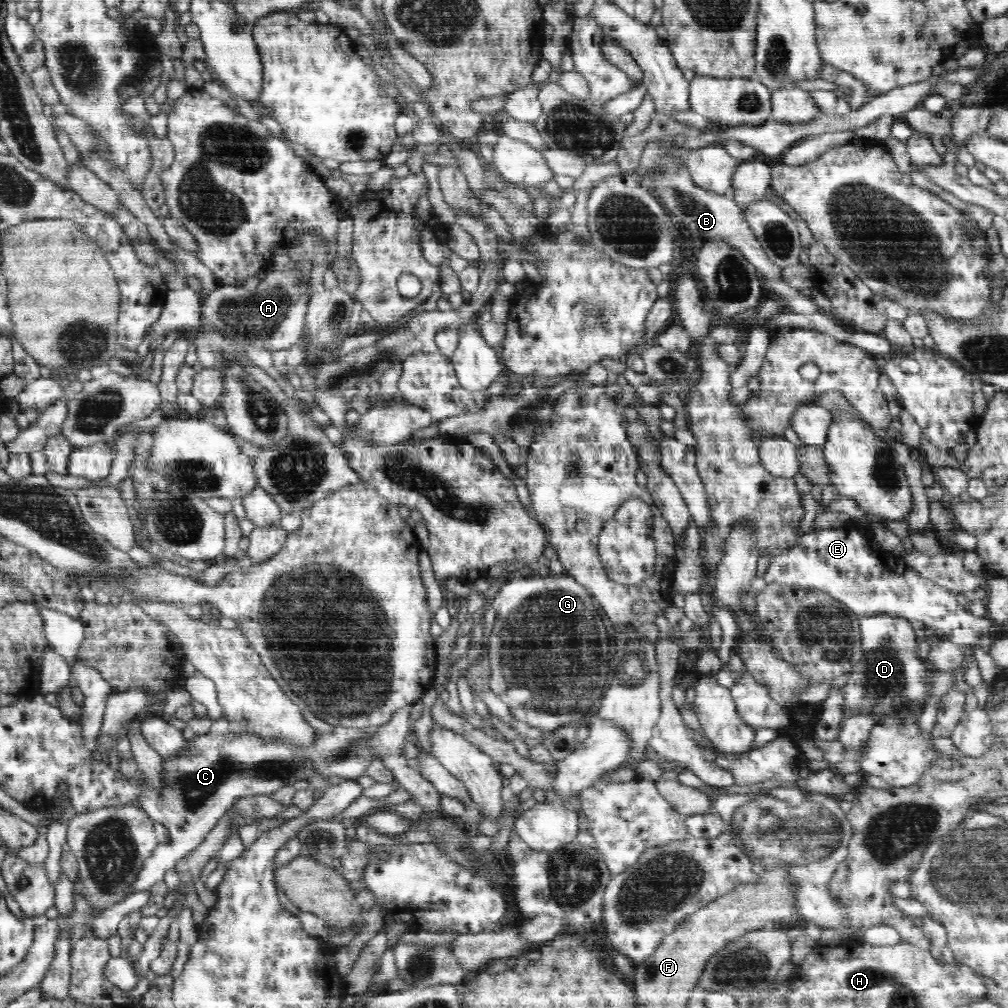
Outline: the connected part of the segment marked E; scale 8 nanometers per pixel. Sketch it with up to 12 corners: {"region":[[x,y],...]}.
{"region":[[851,521],[813,528],[767,584],[974,647],[998,630]]}

